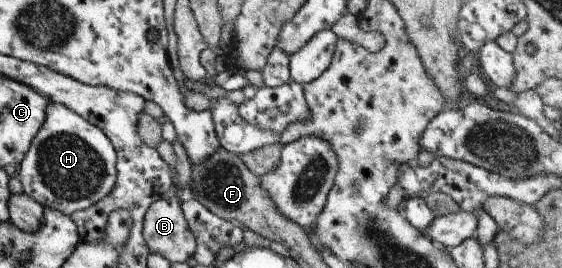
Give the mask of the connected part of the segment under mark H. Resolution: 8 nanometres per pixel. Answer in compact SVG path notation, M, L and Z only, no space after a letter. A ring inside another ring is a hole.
M49 100L44 124L18 165L16 175L23 192L29 197L43 207L71 215L112 192L117 179L116 159L114 145L101 128L84 120L62 103Z

